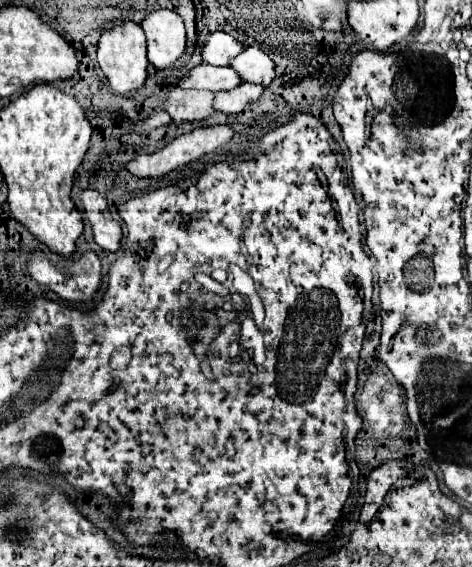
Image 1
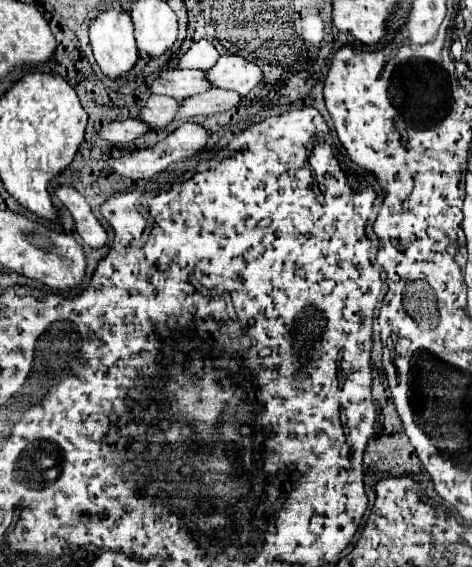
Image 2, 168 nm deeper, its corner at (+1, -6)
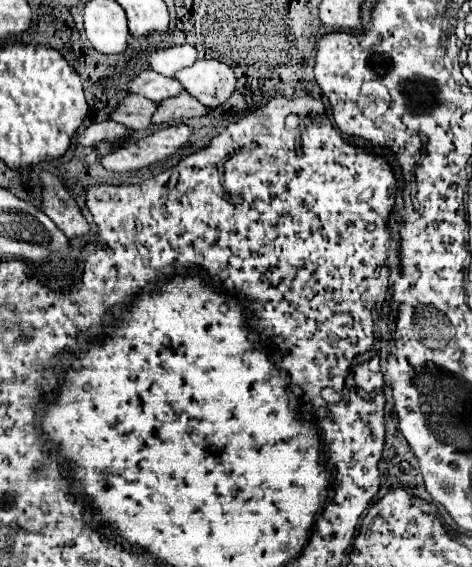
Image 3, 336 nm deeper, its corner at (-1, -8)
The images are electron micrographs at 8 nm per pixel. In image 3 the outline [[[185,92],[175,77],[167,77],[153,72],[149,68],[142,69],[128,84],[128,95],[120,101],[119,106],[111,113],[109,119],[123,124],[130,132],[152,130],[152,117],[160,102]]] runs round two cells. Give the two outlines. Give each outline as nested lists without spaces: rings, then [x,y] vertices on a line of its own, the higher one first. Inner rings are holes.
[[[149,68],[142,69],[128,84],[128,93],[144,96],[157,103],[179,96],[182,92],[185,92],[185,88],[175,77],[163,76]]]
[[[129,93],[120,101],[119,106],[111,113],[109,119],[123,124],[130,132],[152,130],[152,117],[156,113],[159,103],[137,94]]]

